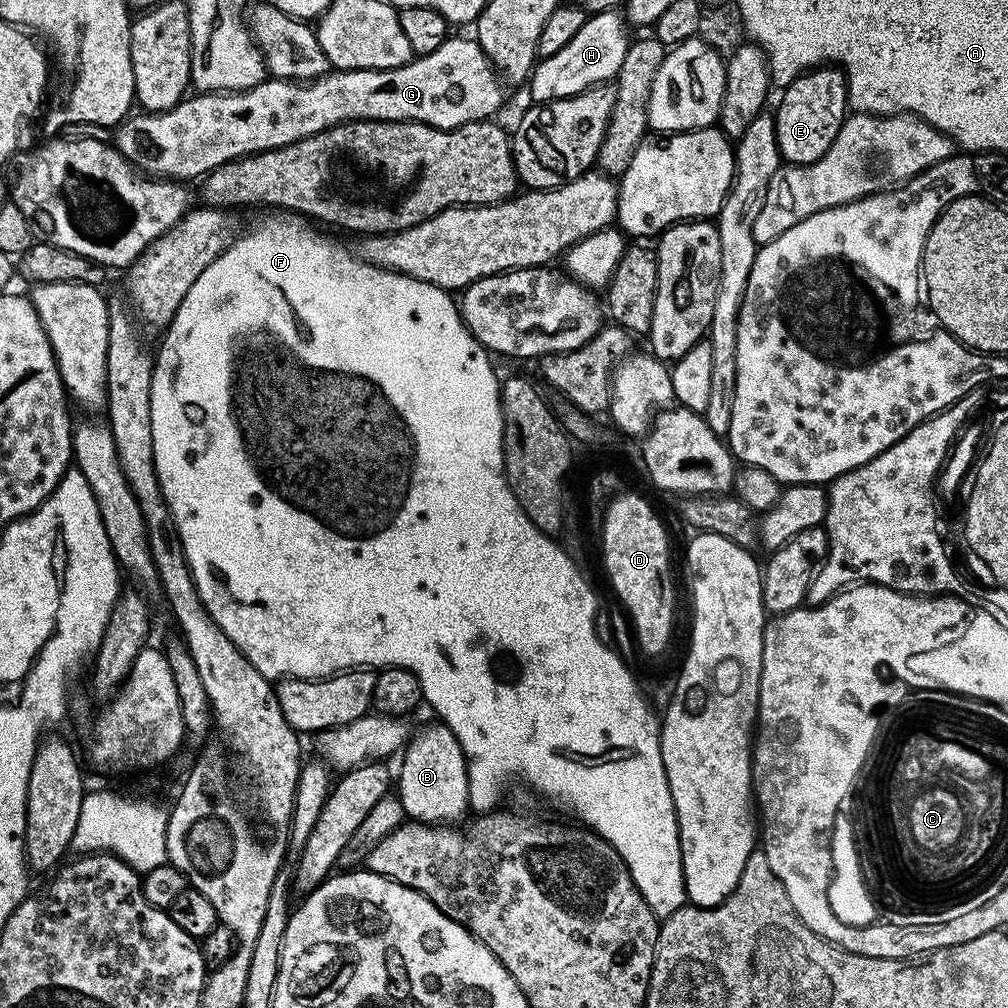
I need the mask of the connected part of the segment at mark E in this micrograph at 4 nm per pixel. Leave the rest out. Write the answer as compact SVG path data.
M834 66L812 69L788 84L783 92L774 111L780 157L787 164L813 164L830 148L847 117L848 88L844 74Z

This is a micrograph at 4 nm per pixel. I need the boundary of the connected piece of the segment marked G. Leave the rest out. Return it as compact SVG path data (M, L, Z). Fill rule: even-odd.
M455 36L444 40L434 54L416 56L410 63L397 68L332 70L307 82L265 78L262 83L245 88L243 92L192 94L165 112L129 115L119 125L114 147L137 169L153 178L189 182L195 176L207 176L231 160L297 144L336 124L347 124L349 120L413 120L416 124L459 130L474 120L495 117L495 112L504 104L505 85L488 61L488 55L480 49L480 43L474 38L468 37L467 40L464 36Z

